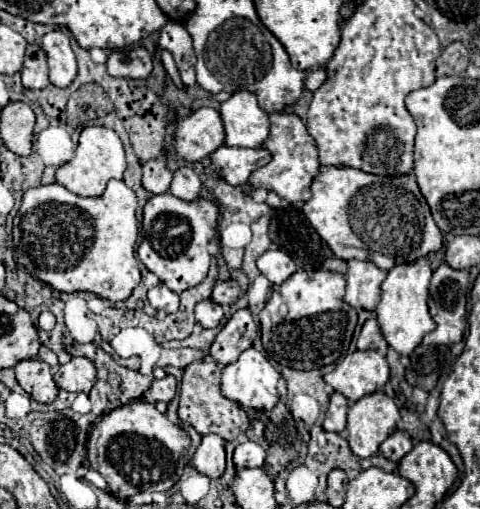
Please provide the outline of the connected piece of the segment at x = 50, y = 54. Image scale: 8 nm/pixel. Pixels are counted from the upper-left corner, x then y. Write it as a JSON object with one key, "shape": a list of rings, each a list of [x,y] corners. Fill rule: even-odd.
{"shape":[[[55,29],[55,31],[47,33],[39,45],[47,55],[49,81],[55,87],[69,87],[69,83],[77,75],[77,61],[75,61],[75,53],[71,51],[71,45],[69,45],[69,35]]]}

